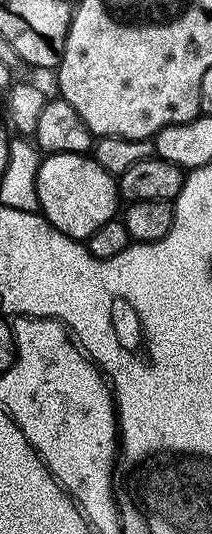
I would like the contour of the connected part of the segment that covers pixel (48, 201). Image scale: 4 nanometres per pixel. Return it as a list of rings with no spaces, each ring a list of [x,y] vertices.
[[[48,154],[45,155],[38,163],[38,175],[35,180],[35,190],[38,193],[38,210],[42,217],[48,219],[54,229],[64,232],[64,236],[69,238],[76,238],[79,240],[85,240],[92,236],[92,232],[96,232],[96,228],[101,228],[103,224],[108,224],[108,220],[112,220],[116,217],[120,210],[120,199],[118,197],[118,183],[115,175],[110,174],[104,168],[100,168],[100,164],[94,161],[93,157],[84,154]]]

